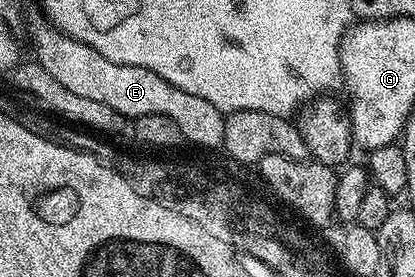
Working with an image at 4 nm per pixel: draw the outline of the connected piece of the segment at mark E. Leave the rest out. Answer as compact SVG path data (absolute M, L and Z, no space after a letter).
M37 16L31 21L29 18L28 21L30 41L34 44L33 56L40 63L40 67L44 67L44 71L48 71L48 75L52 75L62 86L68 87L68 91L72 91L75 95L81 95L83 99L93 99L95 103L104 103L108 107L112 107L112 111L124 115L127 119L133 119L140 115L164 115L168 119L172 119L172 123L176 123L176 127L180 127L182 136L187 142L191 141L192 144L199 145L202 149L215 148L217 150L221 146L226 119L220 110L212 107L212 103L198 98L197 95L188 95L188 91L180 91L180 87L172 87L172 83L168 83L168 79L160 79L160 75L156 75L156 71L148 71L148 67L128 67L124 63L112 63L108 59L104 59L104 55L100 55L100 51L88 47L88 43L80 43L67 33L61 33L52 22L46 20L45 16Z

